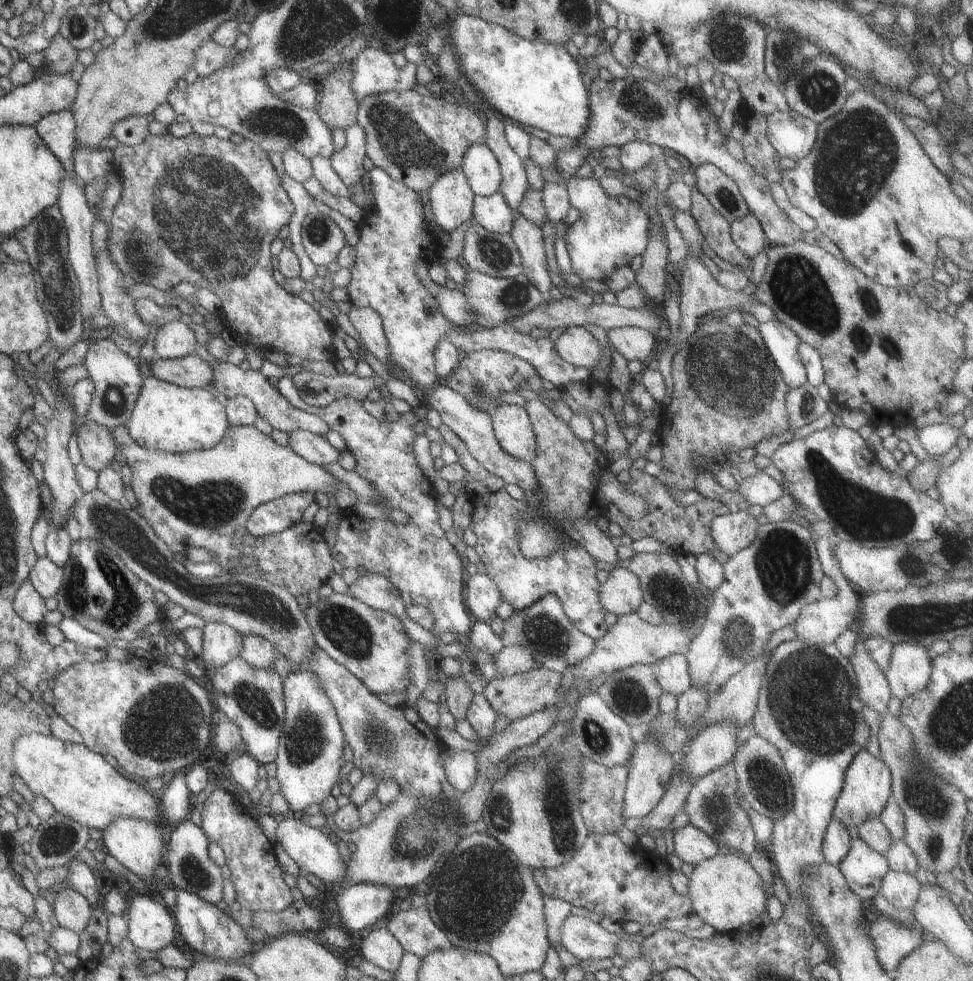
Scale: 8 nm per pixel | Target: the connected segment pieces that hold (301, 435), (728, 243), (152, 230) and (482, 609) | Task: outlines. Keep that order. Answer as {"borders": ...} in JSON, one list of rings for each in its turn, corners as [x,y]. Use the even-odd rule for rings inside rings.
{"borders":[[[[291,430],[287,434],[287,446],[310,464],[324,467],[326,464],[337,464],[339,452],[322,436],[305,430]]],[[[697,188],[691,190],[690,197],[690,214],[693,216],[703,242],[713,251],[721,260],[728,262],[730,265],[736,265],[739,268],[750,268],[752,258],[743,256],[737,246],[733,244],[729,236],[728,222],[721,218],[711,207],[711,204],[699,193]]],[[[195,132],[187,134],[185,137],[173,137],[171,134],[165,133],[160,136],[148,135],[143,142],[133,146],[121,145],[112,149],[112,170],[117,175],[121,187],[121,198],[119,202],[113,206],[109,219],[109,240],[107,240],[107,252],[113,258],[115,266],[121,268],[121,272],[125,276],[129,276],[135,284],[142,283],[151,285],[160,291],[169,291],[179,284],[191,284],[196,289],[206,289],[215,294],[220,300],[220,306],[217,314],[220,317],[223,330],[229,333],[233,340],[242,346],[252,344],[260,351],[278,350],[282,353],[292,355],[296,360],[308,360],[317,362],[330,362],[333,364],[336,359],[336,352],[333,348],[331,335],[334,332],[333,325],[329,325],[321,320],[317,310],[314,311],[311,304],[307,304],[297,295],[287,294],[280,285],[277,285],[272,278],[272,269],[270,267],[270,250],[269,244],[278,236],[278,231],[287,225],[293,212],[292,204],[281,187],[281,181],[277,176],[273,166],[269,162],[268,156],[253,146],[253,142],[239,142],[233,144],[229,140],[220,140],[215,136],[198,136]]],[[[478,571],[466,575],[463,596],[465,609],[473,622],[491,622],[496,616],[495,609],[502,602],[499,588],[493,584],[493,580]]]]}

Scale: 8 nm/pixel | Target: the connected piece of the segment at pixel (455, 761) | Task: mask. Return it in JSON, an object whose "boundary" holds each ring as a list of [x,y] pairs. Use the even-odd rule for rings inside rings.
{"boundary":[[[450,750],[447,758],[443,759],[443,774],[447,783],[460,794],[469,791],[477,776],[477,760],[467,750]]]}

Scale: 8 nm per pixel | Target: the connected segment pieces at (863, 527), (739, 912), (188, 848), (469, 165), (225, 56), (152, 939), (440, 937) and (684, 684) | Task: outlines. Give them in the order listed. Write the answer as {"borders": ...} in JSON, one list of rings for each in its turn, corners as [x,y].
{"borders":[[[[832,425],[811,432],[803,438],[785,442],[771,454],[769,462],[780,473],[784,492],[807,512],[814,514],[817,522],[833,523],[833,532],[839,542],[856,543],[863,548],[877,548],[928,541],[938,535],[939,523],[947,518],[943,506],[937,500],[933,500],[926,493],[913,490],[894,468],[886,468],[880,464],[873,452],[867,448],[865,440],[855,430],[847,429],[843,425]]],[[[716,853],[694,866],[687,880],[686,897],[689,898],[695,916],[703,924],[711,926],[715,933],[727,933],[749,924],[766,911],[763,883],[759,874],[748,864],[745,857]]],[[[186,818],[175,827],[167,840],[165,865],[169,870],[173,886],[180,890],[190,891],[198,898],[205,900],[207,904],[216,906],[222,900],[223,879],[219,867],[207,857],[208,845],[209,842],[201,832],[201,828]]],[[[485,144],[469,146],[460,168],[473,196],[489,196],[498,191],[501,185],[499,166]]],[[[207,40],[199,46],[195,46],[191,68],[195,70],[198,76],[207,76],[217,68],[229,64],[235,54],[237,54],[237,50],[234,47],[218,46]]],[[[132,893],[132,899],[127,903],[126,917],[126,937],[130,940],[133,948],[145,951],[157,952],[166,945],[169,945],[174,938],[175,922],[169,914],[169,909],[156,897],[142,896]]],[[[409,908],[403,912],[391,912],[381,925],[391,934],[405,953],[411,953],[419,959],[431,952],[447,950],[451,944],[445,933],[435,927],[426,908]]],[[[669,654],[664,658],[659,658],[651,664],[652,674],[655,676],[657,685],[663,693],[672,693],[675,697],[683,695],[690,687],[688,665],[684,655]]]]}

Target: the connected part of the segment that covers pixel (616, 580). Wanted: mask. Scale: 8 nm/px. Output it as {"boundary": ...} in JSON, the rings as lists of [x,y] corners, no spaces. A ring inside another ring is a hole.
{"boundary":[[[618,566],[610,570],[603,584],[599,584],[597,598],[601,608],[617,618],[634,612],[643,601],[637,578]]]}

